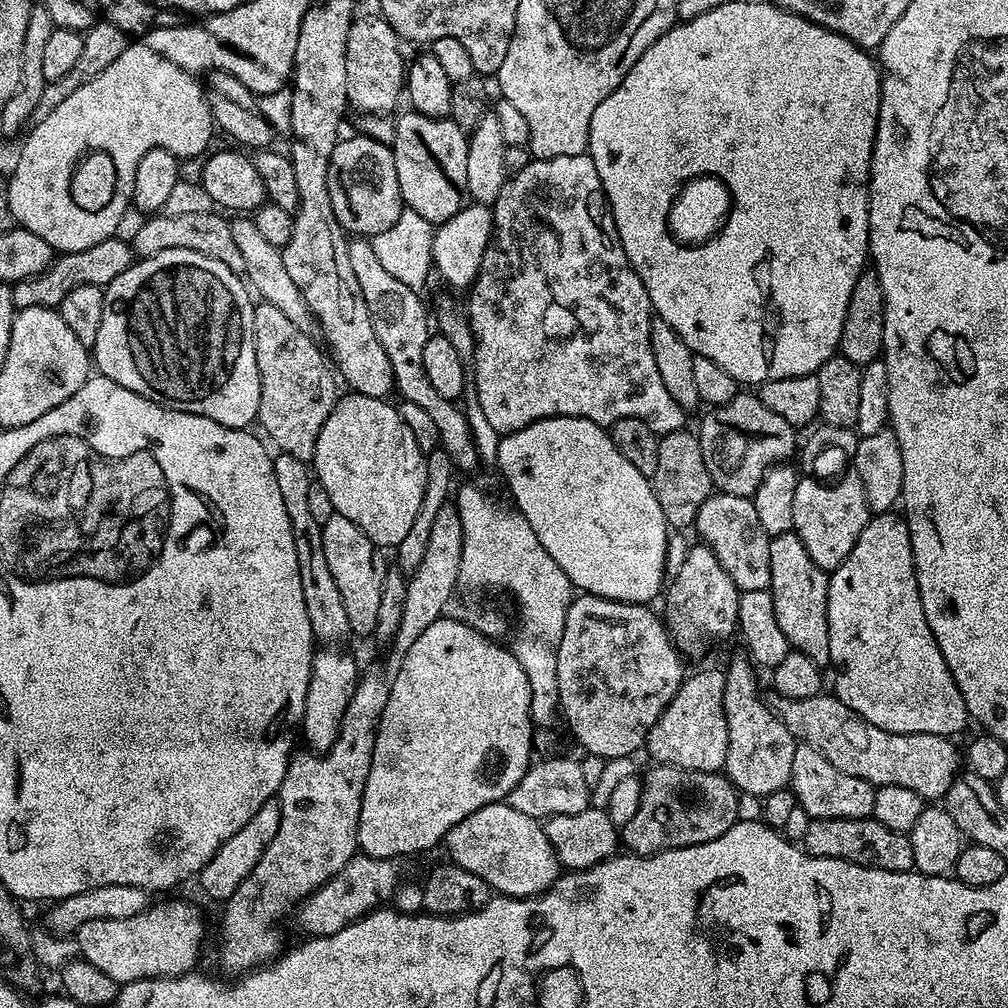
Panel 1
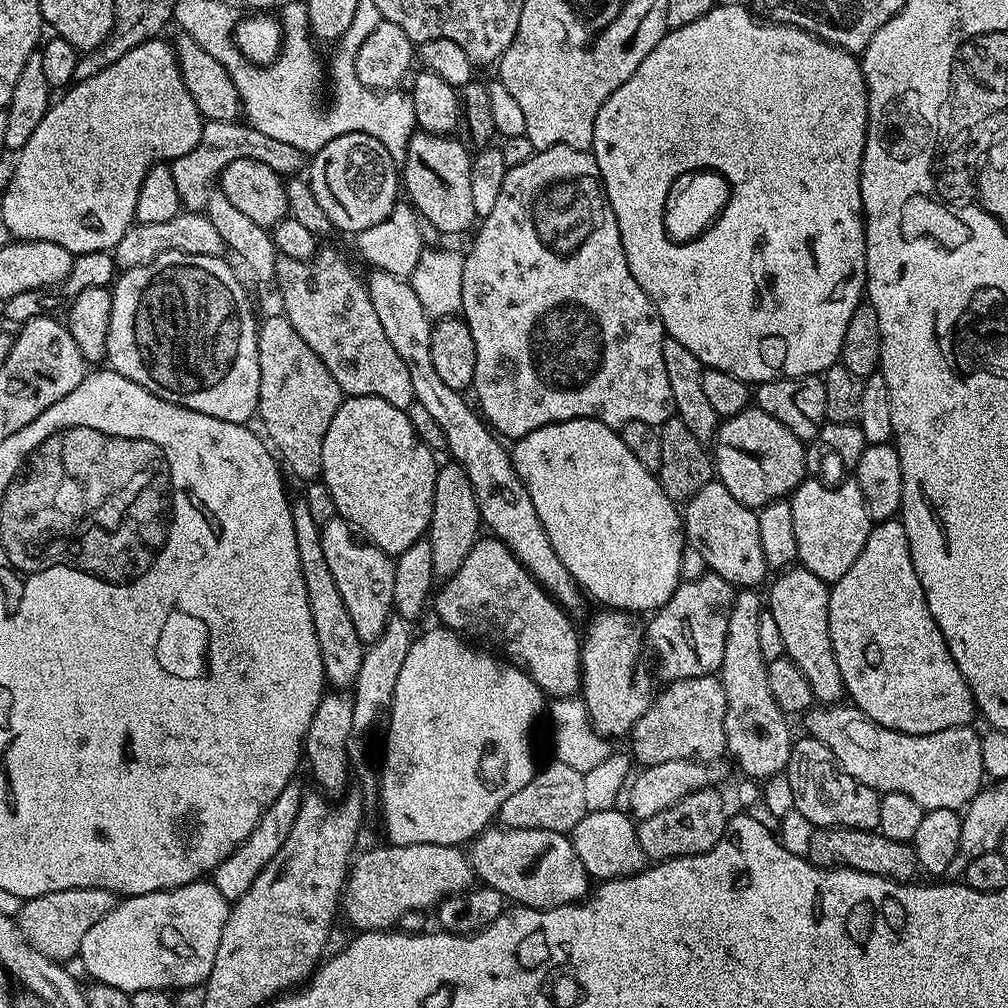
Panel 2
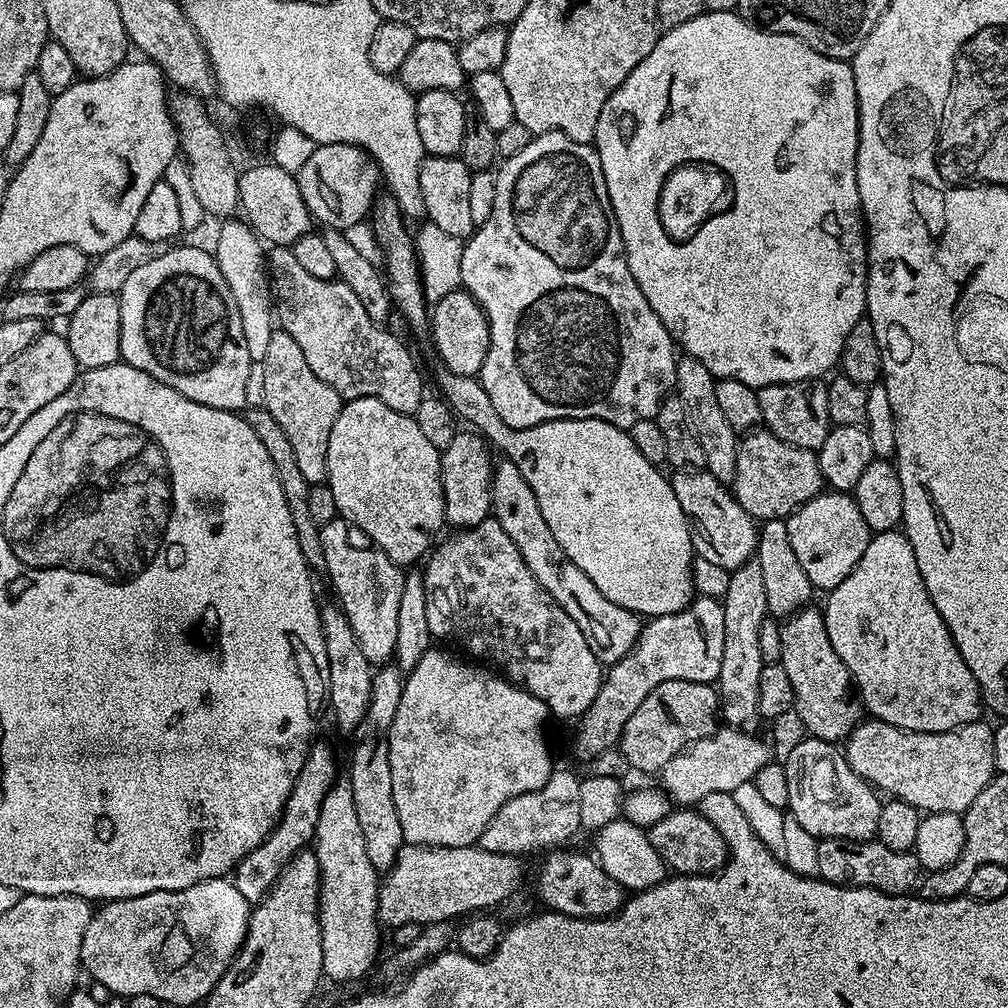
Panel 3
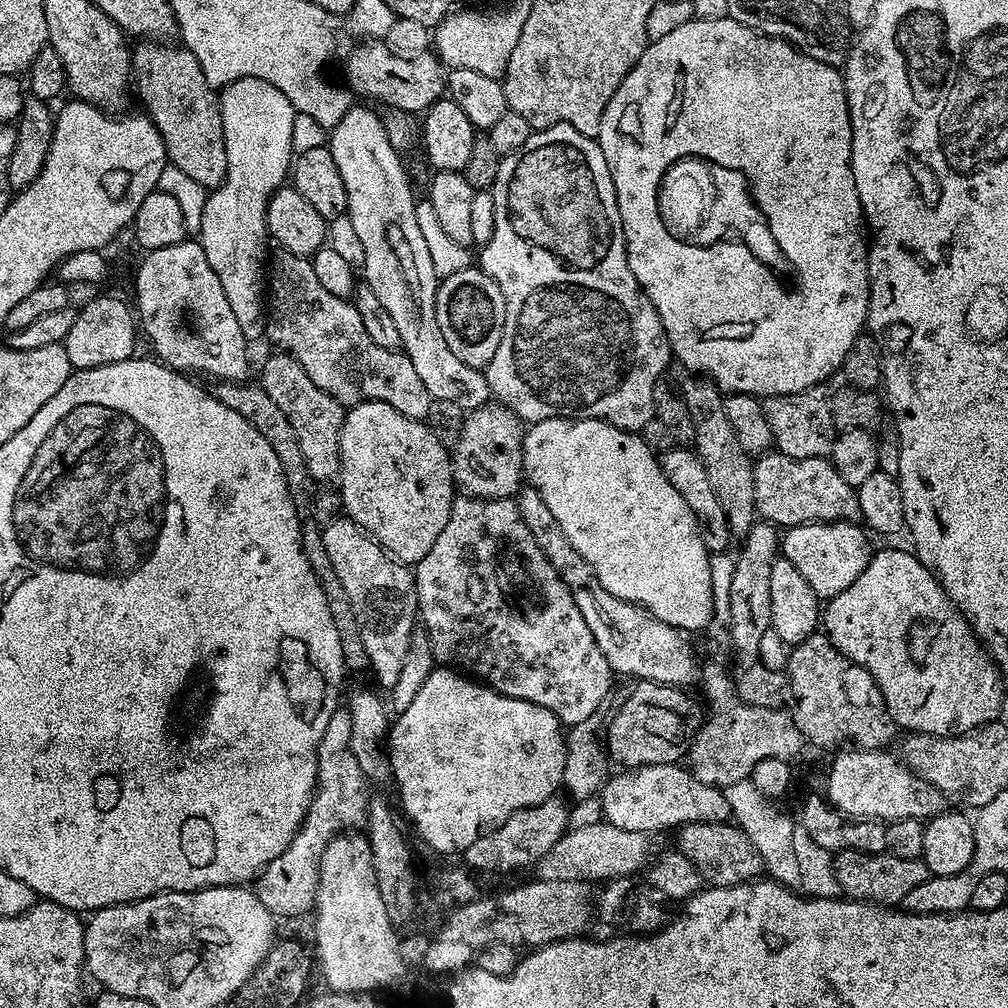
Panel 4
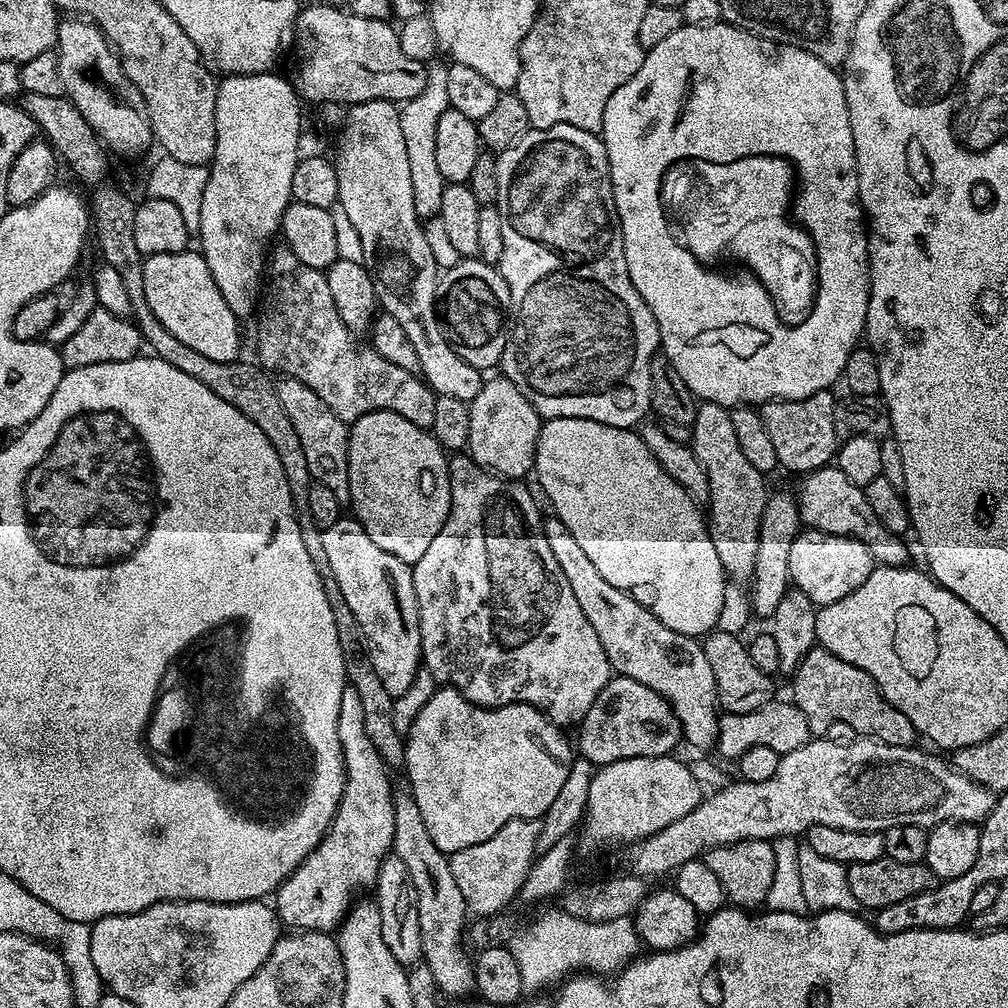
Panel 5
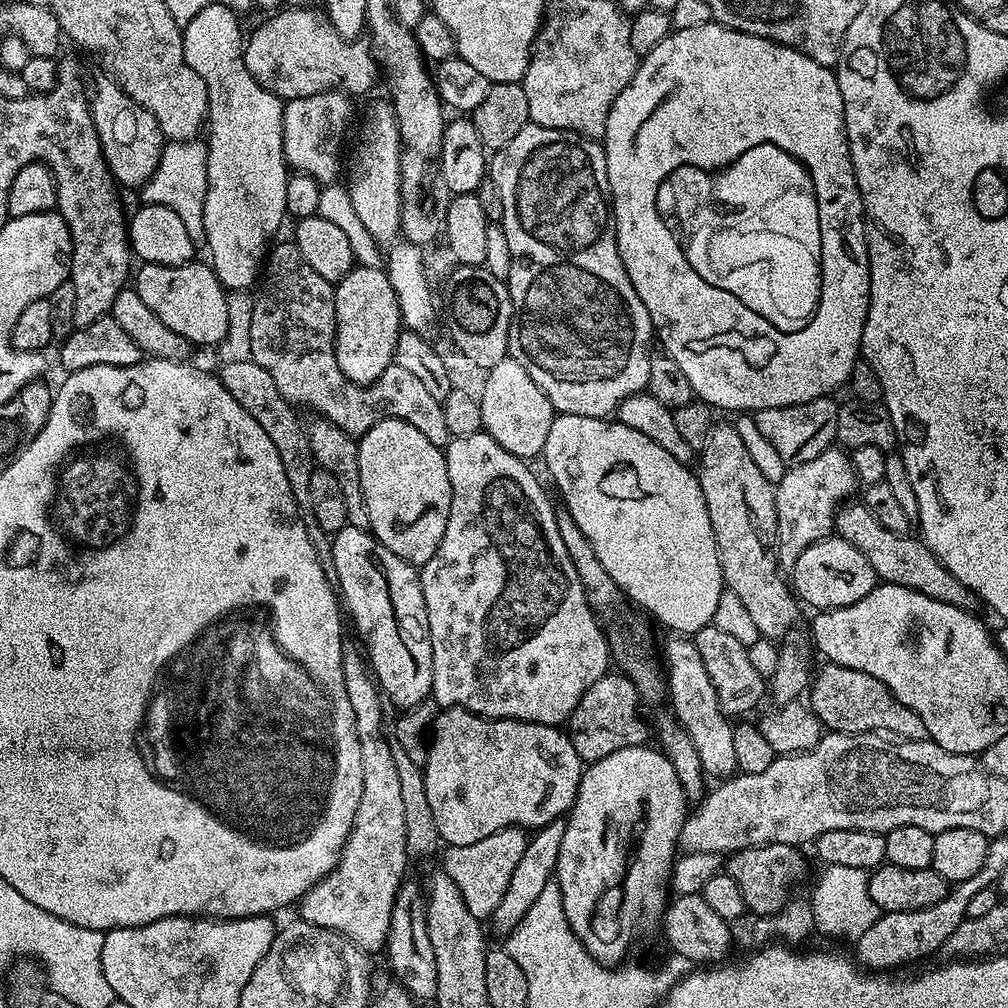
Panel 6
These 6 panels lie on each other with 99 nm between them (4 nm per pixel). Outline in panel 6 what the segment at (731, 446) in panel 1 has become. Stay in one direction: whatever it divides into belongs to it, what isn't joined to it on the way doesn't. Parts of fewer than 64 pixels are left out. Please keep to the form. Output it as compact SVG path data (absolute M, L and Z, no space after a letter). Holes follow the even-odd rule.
M863 502L841 504L836 514L834 532L839 539L850 542L850 546L859 550L862 558L874 566L877 581L918 590L918 594L926 594L926 598L938 598L938 602L946 602L950 606L969 610L977 607L976 596L966 586L962 586L962 582L958 582L958 578L954 578L954 574L942 566L942 562L938 562L936 555L925 546L923 540L912 534L894 534L886 530L886 526L878 526L874 514L866 510Z

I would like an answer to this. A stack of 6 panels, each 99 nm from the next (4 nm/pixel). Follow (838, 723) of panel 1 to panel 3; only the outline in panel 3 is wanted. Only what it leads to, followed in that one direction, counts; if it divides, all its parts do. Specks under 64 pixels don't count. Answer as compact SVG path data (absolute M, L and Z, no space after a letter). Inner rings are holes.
M868 718L853 728L842 751L854 774L881 793L889 792L889 797L919 808L924 814L963 814L997 775L994 762L995 731L991 723L984 723L983 719L978 719L949 732L911 732Z

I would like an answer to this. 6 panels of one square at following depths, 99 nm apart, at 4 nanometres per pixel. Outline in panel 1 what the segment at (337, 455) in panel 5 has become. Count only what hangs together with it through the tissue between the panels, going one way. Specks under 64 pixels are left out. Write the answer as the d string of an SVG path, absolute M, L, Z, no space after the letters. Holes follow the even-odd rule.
M260 302L253 307L252 313L254 354L260 375L258 424L264 427L263 435L269 441L272 439L279 451L288 452L305 462L311 461L318 434L326 418L330 418L330 410L338 399L337 377L321 345L316 345L309 333L298 330L298 326L294 326L294 322L290 322L290 318L278 310L278 306Z

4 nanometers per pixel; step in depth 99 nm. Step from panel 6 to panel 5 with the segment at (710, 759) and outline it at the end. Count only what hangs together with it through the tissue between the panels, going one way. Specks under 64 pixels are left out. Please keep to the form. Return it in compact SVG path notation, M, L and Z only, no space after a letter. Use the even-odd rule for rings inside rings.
M554 514L544 520L544 533L558 566L562 566L562 574L566 574L566 582L570 582L570 590L574 590L574 598L578 598L578 606L582 606L582 614L589 620L590 626L594 626L594 634L598 634L598 642L602 642L602 650L606 650L606 658L612 663L613 673L634 678L642 682L642 686L650 686L650 690L657 692L674 710L685 745L688 743L696 748L711 749L716 743L721 713L718 711L714 674L710 670L710 662L706 659L703 643L699 639L670 630L670 626L662 623L633 596L610 586L610 582L606 582L606 578L602 578L598 570L594 570L594 562L586 558L586 553L582 546L578 546L574 534L570 534Z

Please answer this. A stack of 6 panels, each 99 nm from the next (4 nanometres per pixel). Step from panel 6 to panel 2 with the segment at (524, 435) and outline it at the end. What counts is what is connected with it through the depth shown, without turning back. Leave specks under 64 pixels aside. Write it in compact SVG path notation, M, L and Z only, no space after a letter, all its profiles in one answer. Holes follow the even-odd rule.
M441 463L436 469L434 506L430 526L426 533L427 539L432 542L434 577L436 578L447 578L454 575L462 566L466 554L470 554L470 550L482 532L478 502L474 498L472 483L468 481L463 464L447 463Z

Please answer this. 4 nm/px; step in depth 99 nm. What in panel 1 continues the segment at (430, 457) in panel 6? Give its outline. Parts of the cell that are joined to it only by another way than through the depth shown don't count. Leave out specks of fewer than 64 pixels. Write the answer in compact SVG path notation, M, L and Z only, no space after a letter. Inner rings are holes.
M341 395L330 410L330 418L326 418L326 422L318 434L318 442L310 464L314 469L315 479L322 486L322 490L326 490L326 494L330 498L333 513L342 518L350 518L350 522L354 522L354 526L358 526L358 530L362 530L362 534L366 534L366 538L370 538L370 542L374 542L377 549L385 550L384 548L388 548L388 550L392 550L402 542L402 538L406 538L414 518L418 518L418 510L422 510L422 494L426 494L426 454L419 448L409 426L406 426L406 423L399 416L399 410L395 403L378 396L347 395Z

